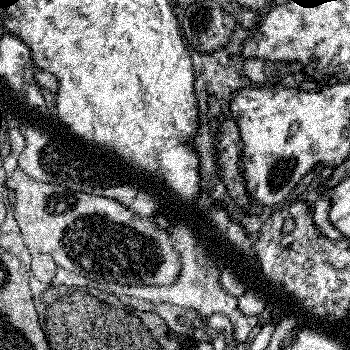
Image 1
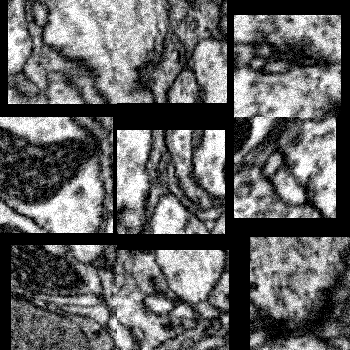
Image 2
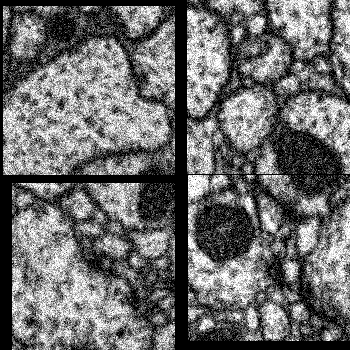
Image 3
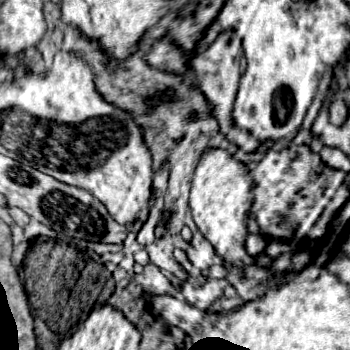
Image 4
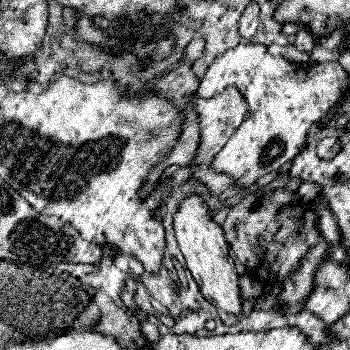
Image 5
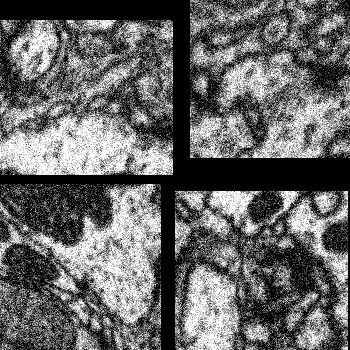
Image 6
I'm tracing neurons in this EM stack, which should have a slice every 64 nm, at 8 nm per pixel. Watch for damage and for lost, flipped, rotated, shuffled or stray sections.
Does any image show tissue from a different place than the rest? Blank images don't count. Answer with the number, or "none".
3

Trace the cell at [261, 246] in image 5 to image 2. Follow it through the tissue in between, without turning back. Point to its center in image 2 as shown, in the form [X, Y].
[293, 262]

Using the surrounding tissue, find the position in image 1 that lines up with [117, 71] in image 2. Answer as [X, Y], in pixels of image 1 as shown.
[136, 147]

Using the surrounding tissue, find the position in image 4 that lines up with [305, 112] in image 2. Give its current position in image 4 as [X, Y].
[331, 47]

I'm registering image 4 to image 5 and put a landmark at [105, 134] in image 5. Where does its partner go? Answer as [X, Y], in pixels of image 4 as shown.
[108, 109]

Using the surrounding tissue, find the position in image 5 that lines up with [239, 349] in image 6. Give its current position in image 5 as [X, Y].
[245, 304]

